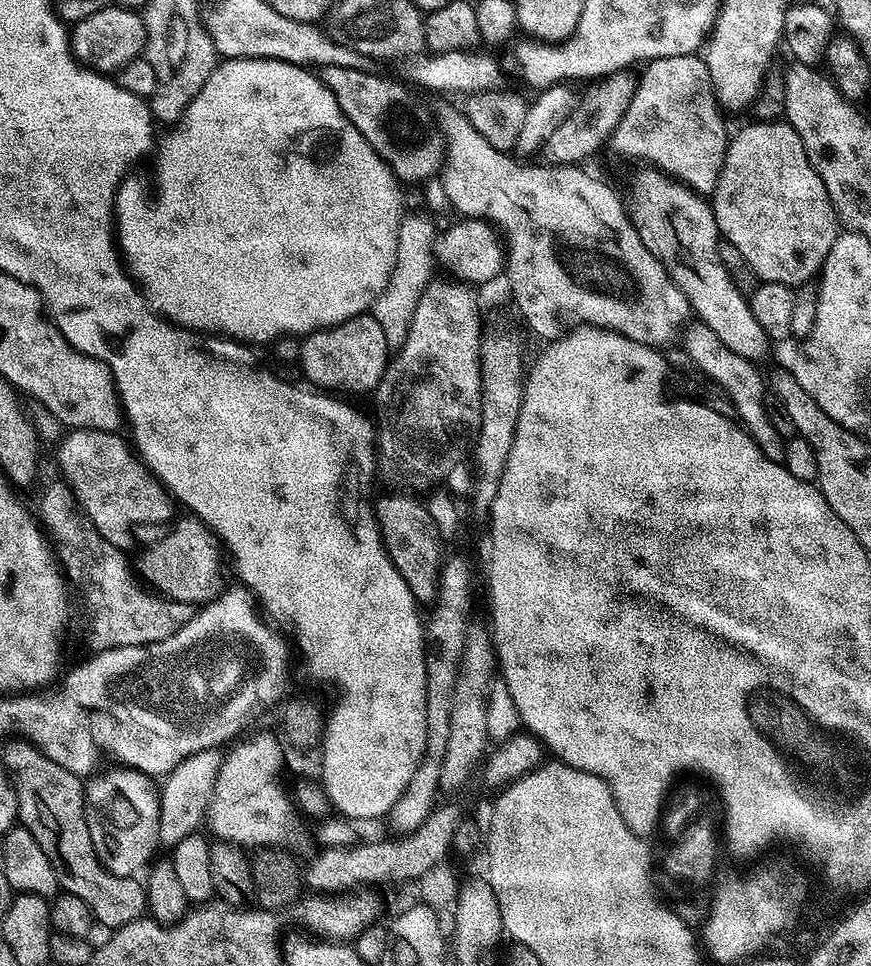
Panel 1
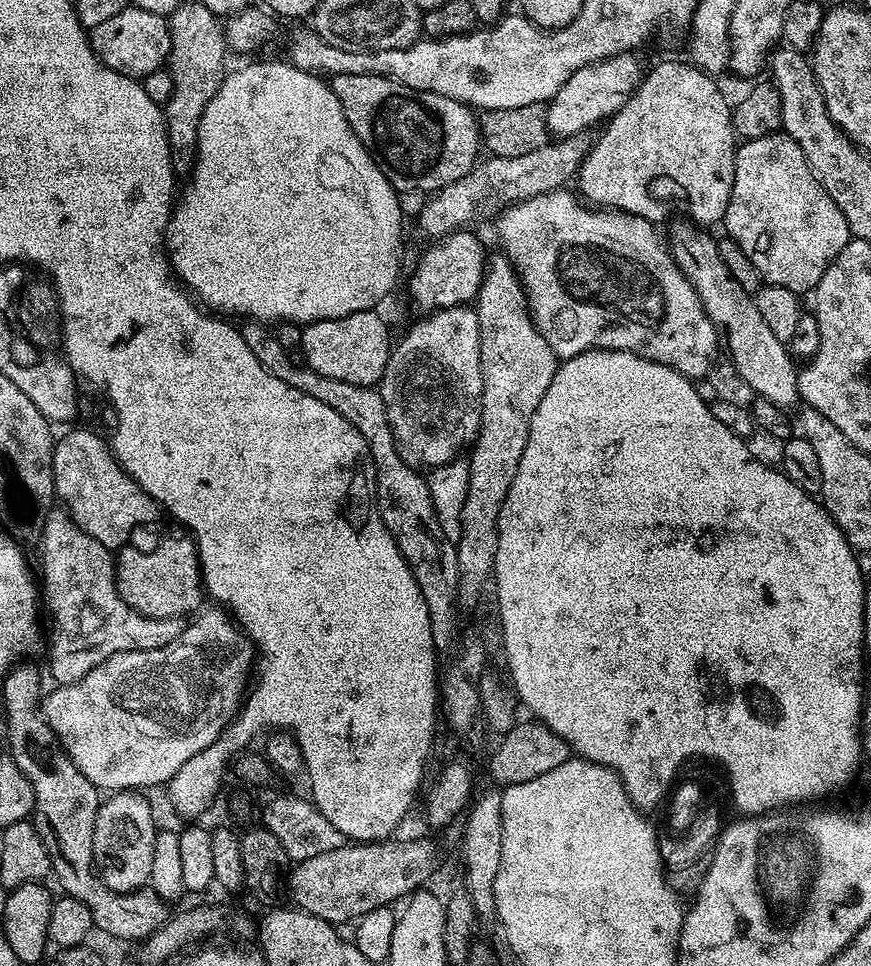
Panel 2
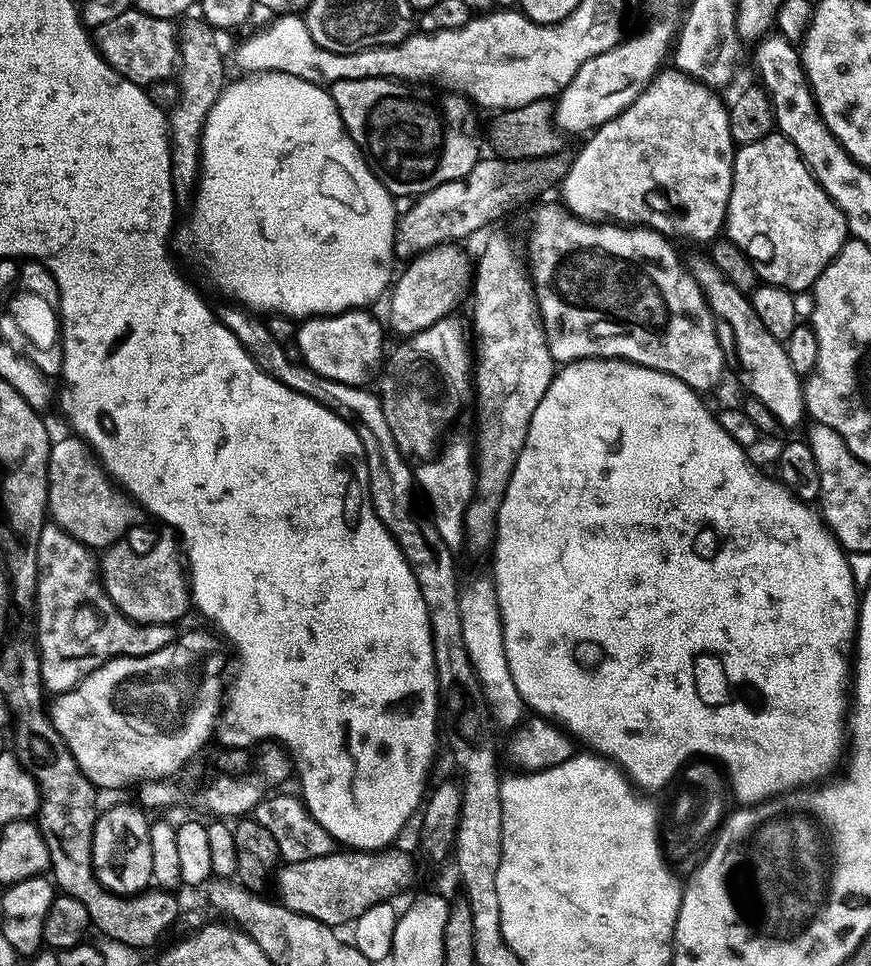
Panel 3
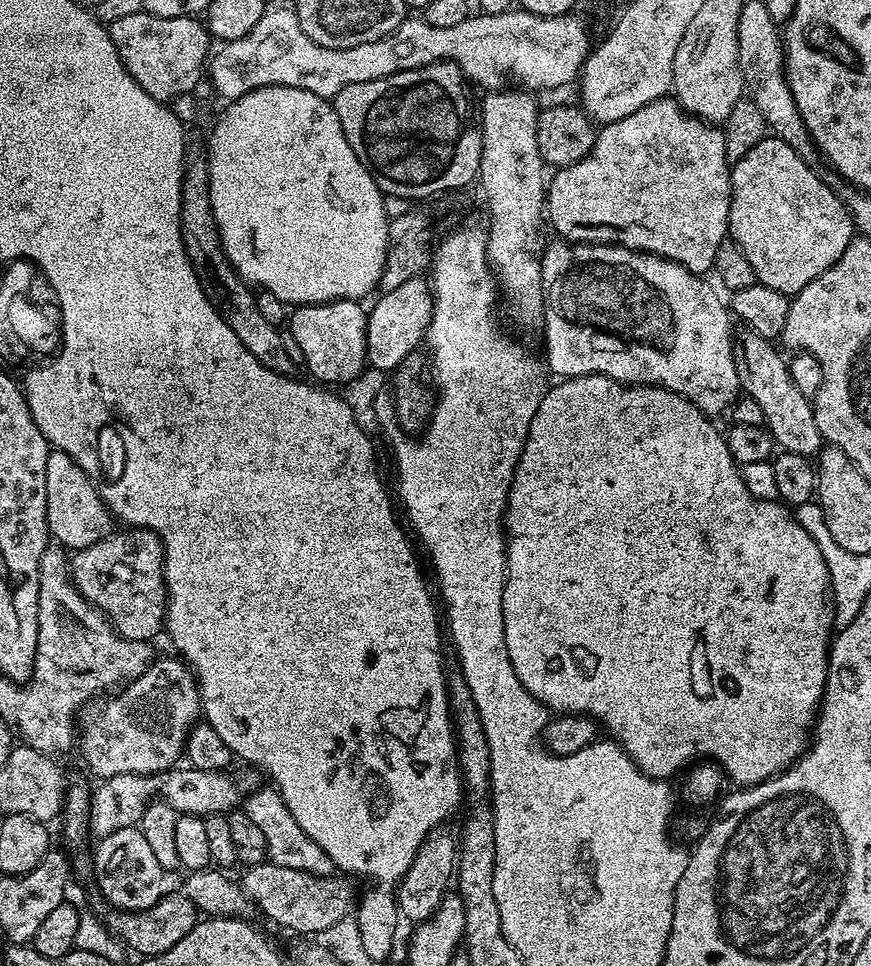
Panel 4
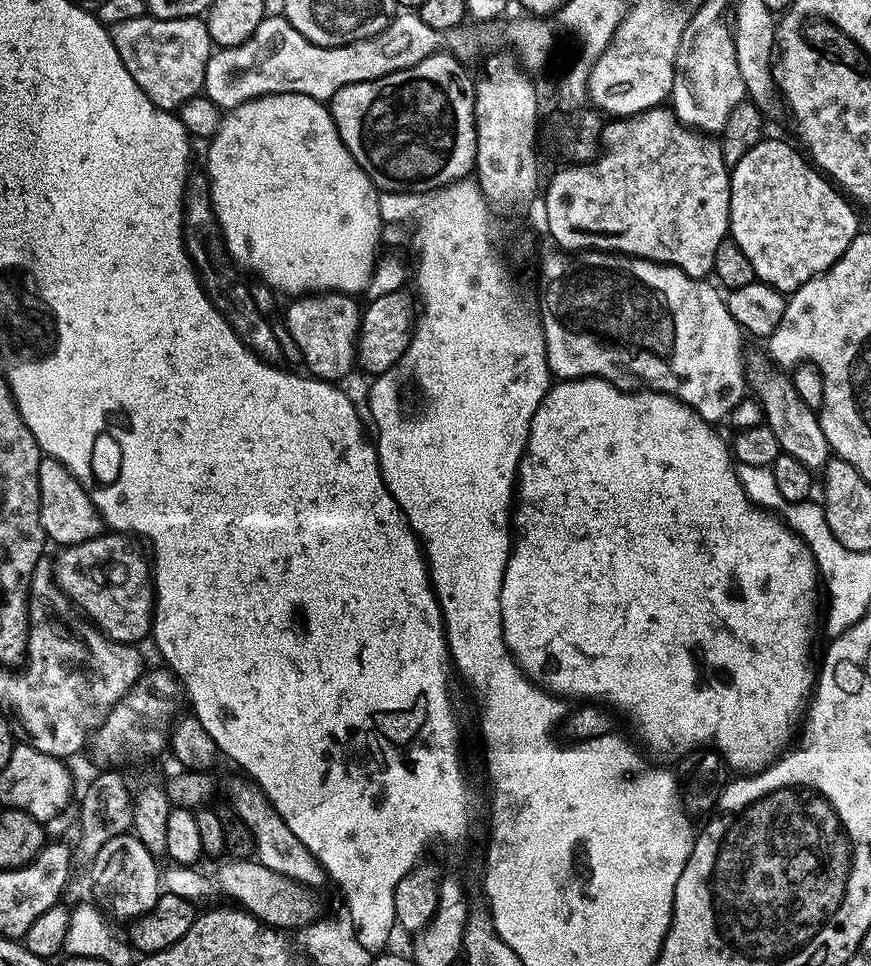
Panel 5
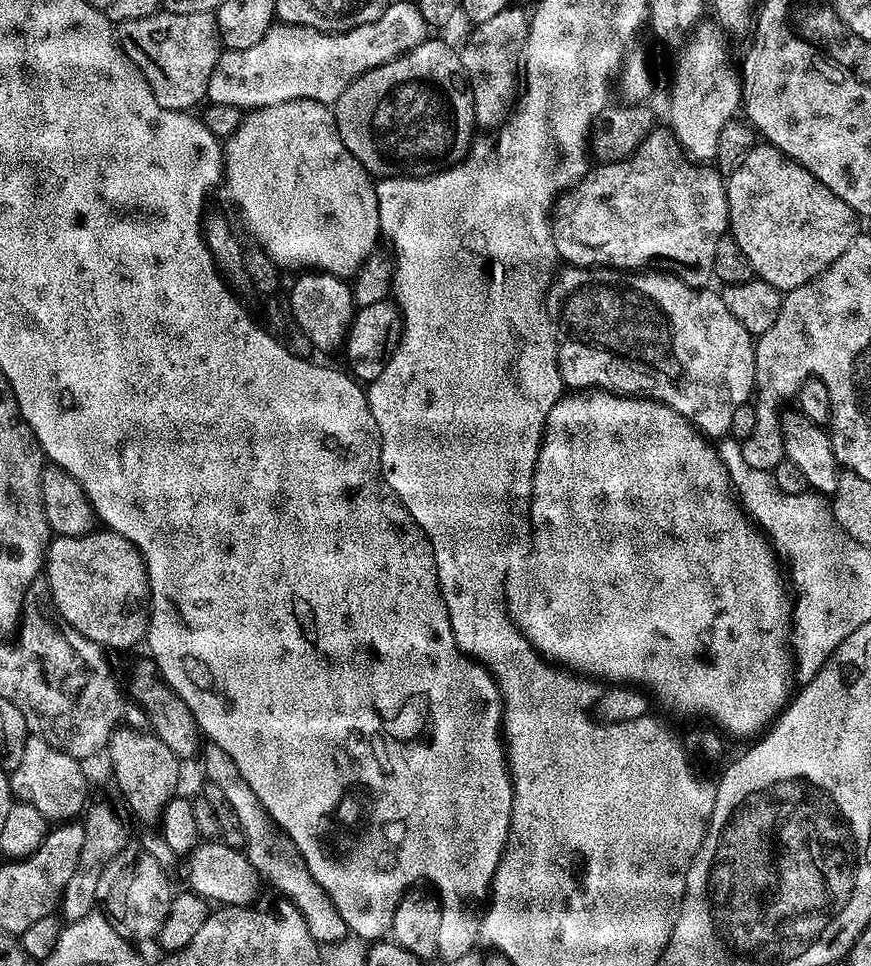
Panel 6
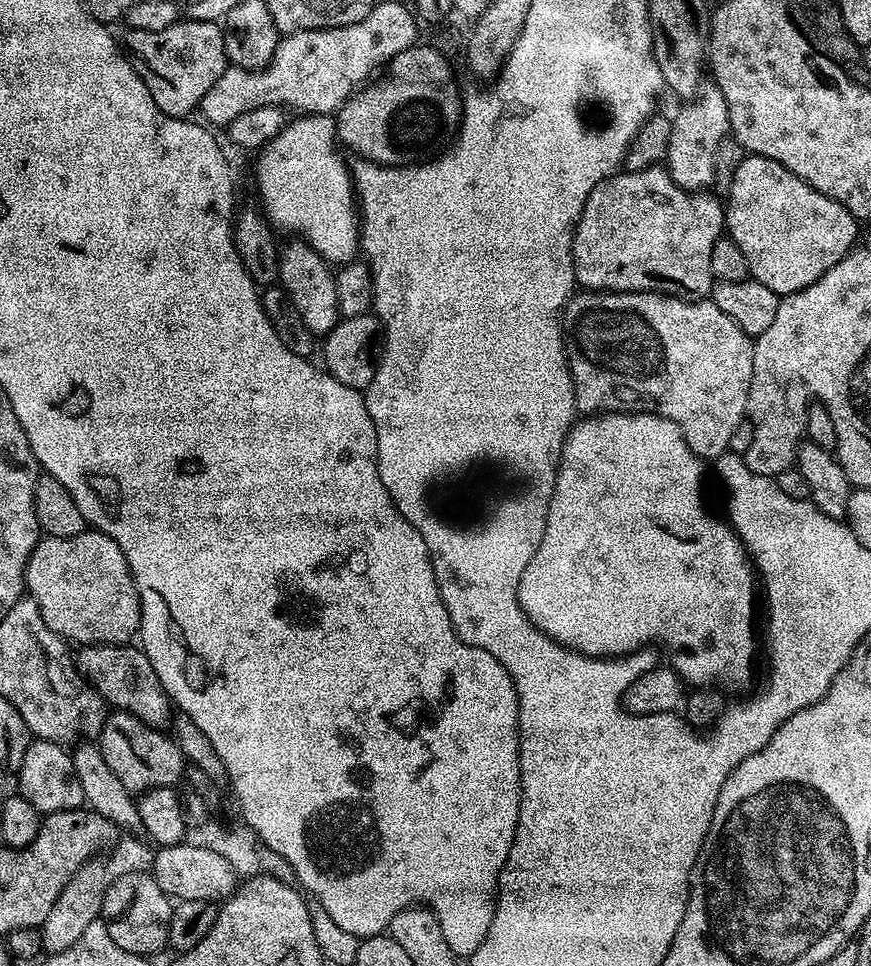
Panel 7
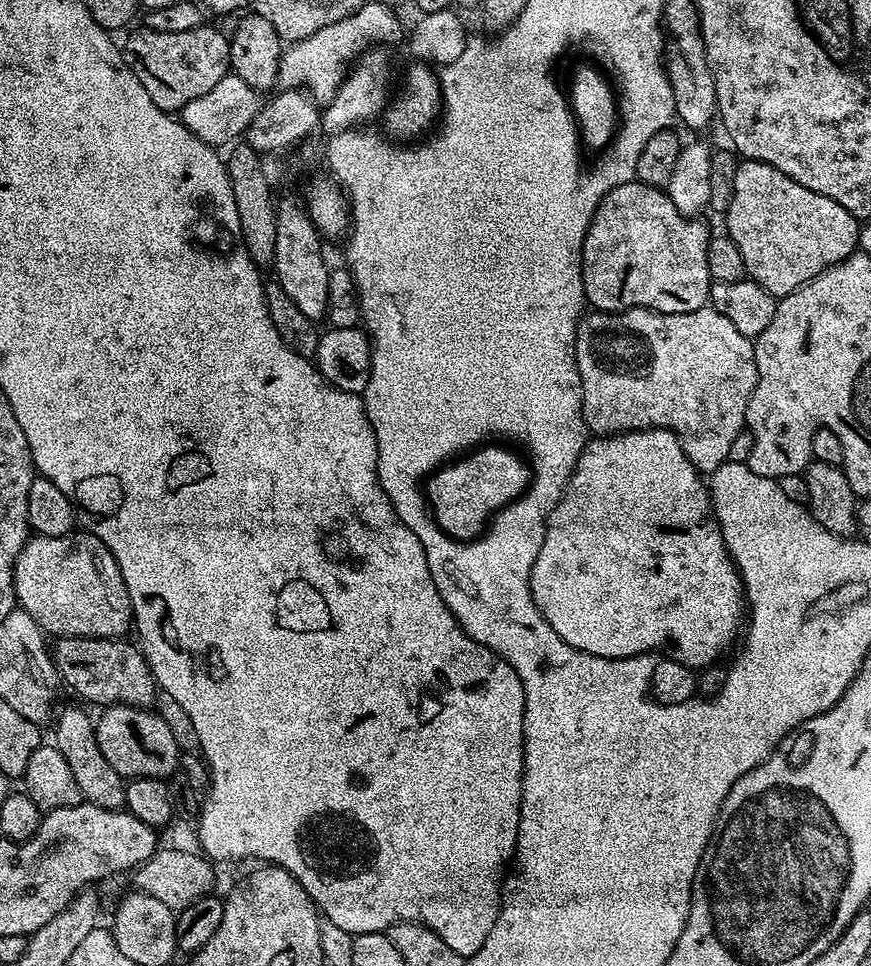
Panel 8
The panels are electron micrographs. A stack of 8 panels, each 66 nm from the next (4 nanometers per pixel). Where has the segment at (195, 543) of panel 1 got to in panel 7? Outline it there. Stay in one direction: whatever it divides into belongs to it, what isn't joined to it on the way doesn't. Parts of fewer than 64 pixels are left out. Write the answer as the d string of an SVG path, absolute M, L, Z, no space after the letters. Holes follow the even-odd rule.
M85 530L76 536L45 535L32 548L24 571L24 586L42 614L42 622L46 622L54 634L73 645L127 644L139 633L140 599L132 571L118 542L105 532Z

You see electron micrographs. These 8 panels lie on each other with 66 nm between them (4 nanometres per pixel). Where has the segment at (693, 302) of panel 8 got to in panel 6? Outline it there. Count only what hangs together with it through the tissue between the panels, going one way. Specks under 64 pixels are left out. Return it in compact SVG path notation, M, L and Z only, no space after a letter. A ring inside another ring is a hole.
M655 130L642 142L641 146L628 160L614 161L612 164L601 164L593 167L576 184L575 188L568 189L556 202L551 214L552 239L559 242L566 251L572 255L571 263L585 268L599 266L604 270L659 270L665 274L671 274L683 284L689 284L692 288L703 288L713 279L712 267L714 266L714 250L718 250L718 242L729 231L728 226L728 190L726 180L715 167L692 166L687 168L685 153L676 142L676 137L671 131Z

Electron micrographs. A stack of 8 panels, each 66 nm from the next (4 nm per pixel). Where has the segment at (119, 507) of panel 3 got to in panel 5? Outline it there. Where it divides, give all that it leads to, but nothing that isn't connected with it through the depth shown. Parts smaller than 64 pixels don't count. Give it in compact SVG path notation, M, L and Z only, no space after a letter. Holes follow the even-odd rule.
M44 456L40 461L38 490L40 491L40 525L44 527L44 535L51 543L53 540L56 546L81 544L87 540L93 540L95 536L99 536L105 531L105 522L100 517L100 512L94 506L94 502L88 496L87 490L74 478L74 474L70 474L70 470L59 464L53 456Z

